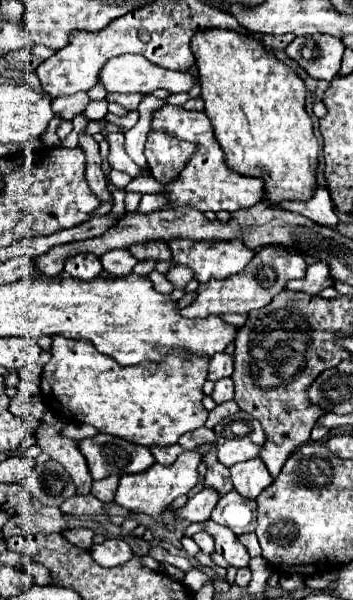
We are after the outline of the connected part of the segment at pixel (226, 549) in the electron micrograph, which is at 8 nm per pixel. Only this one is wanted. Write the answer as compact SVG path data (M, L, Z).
M206 520L204 524L206 524L206 532L212 534L216 540L216 552L222 554L230 566L246 568L250 556L248 556L248 550L244 548L244 544L240 544L240 540L236 540L238 536L230 528L220 526L212 520Z

